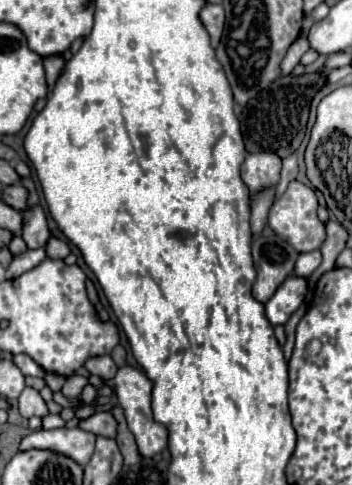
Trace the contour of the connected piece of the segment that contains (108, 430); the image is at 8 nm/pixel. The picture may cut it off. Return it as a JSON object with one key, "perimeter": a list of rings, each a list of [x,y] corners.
{"perimeter":[[[98,410],[90,418],[80,420],[78,428],[92,432],[96,436],[108,436],[108,438],[116,436],[116,420],[112,418],[110,412],[104,412],[104,410]]]}

